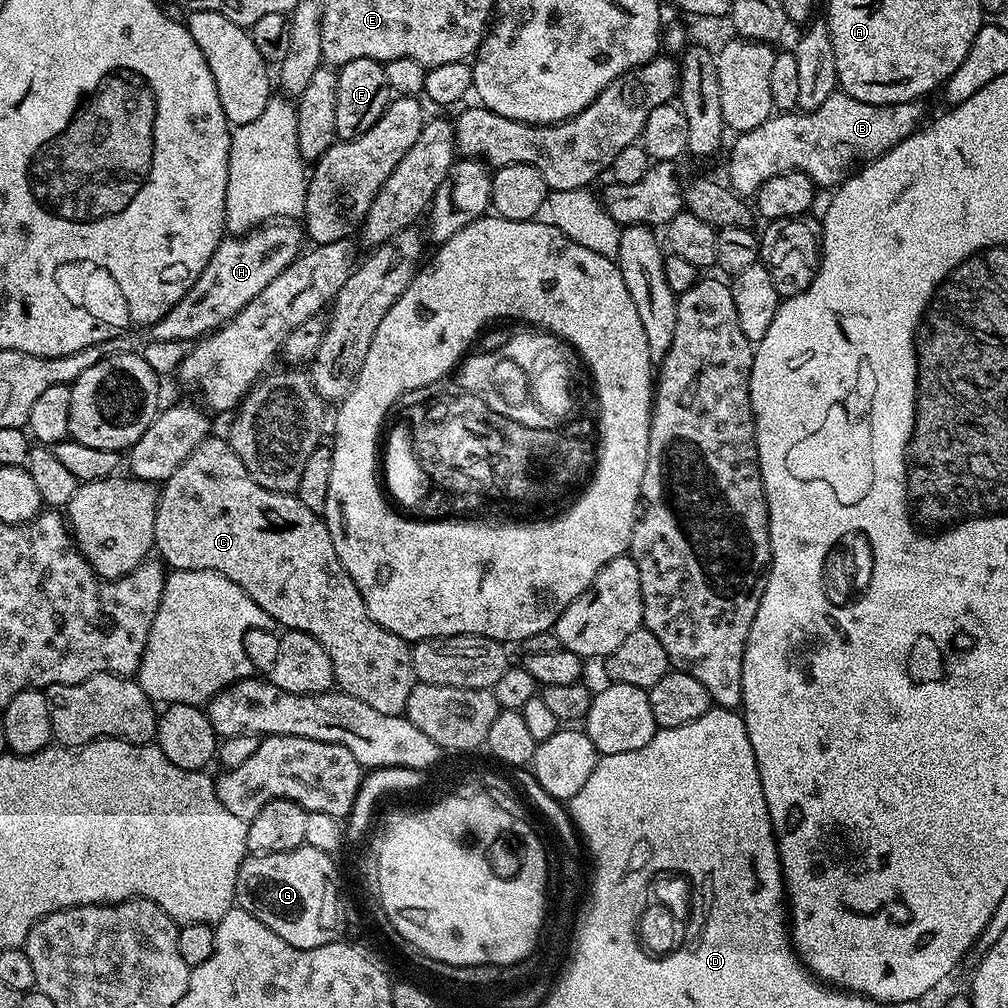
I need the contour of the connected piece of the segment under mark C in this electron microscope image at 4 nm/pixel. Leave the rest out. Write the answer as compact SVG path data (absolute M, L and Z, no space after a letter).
M209 438L202 441L190 454L190 458L186 458L186 462L182 462L182 466L178 466L178 470L174 470L174 474L170 474L170 478L164 481L159 489L159 494L160 501L154 518L154 538L156 539L154 548L157 553L160 551L159 559L169 569L178 572L182 570L210 570L230 578L230 582L234 582L234 586L242 586L242 590L246 590L248 597L268 615L269 621L276 623L277 620L281 624L279 627L284 630L310 634L310 638L314 638L314 642L318 642L318 646L322 646L326 650L326 654L330 654L330 666L334 670L334 684L339 691L358 698L358 702L366 702L366 706L378 710L378 714L399 716L403 713L406 702L410 698L410 690L418 683L412 665L412 650L409 641L378 626L378 622L374 622L374 618L370 618L370 614L366 610L366 602L362 598L358 586L354 586L350 574L344 569L334 550L330 530L324 525L321 513L310 510L310 506L302 506L302 502L295 494L271 492L258 486L258 482L254 482L250 478L246 466L242 466L242 458L238 458L238 454L234 454L232 445L224 438L220 438L220 440Z

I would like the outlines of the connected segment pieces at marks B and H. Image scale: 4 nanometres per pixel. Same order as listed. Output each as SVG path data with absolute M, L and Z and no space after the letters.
M837 90L830 94L830 98L826 98L826 102L822 102L822 106L818 106L818 110L813 112L793 110L773 114L769 120L762 122L762 126L749 132L741 132L735 137L732 153L728 156L727 183L732 191L740 196L752 198L770 178L787 172L804 172L810 177L812 183L821 189L835 189L868 161L876 160L882 154L886 154L894 146L898 146L898 142L902 142L917 131L925 119L922 105L920 100L901 104L871 104L849 96L843 90Z
M269 222L243 234L232 234L220 241L206 270L194 286L157 324L151 325L151 339L158 342L196 342L234 319L274 278L301 255L300 243L306 236L296 222Z

